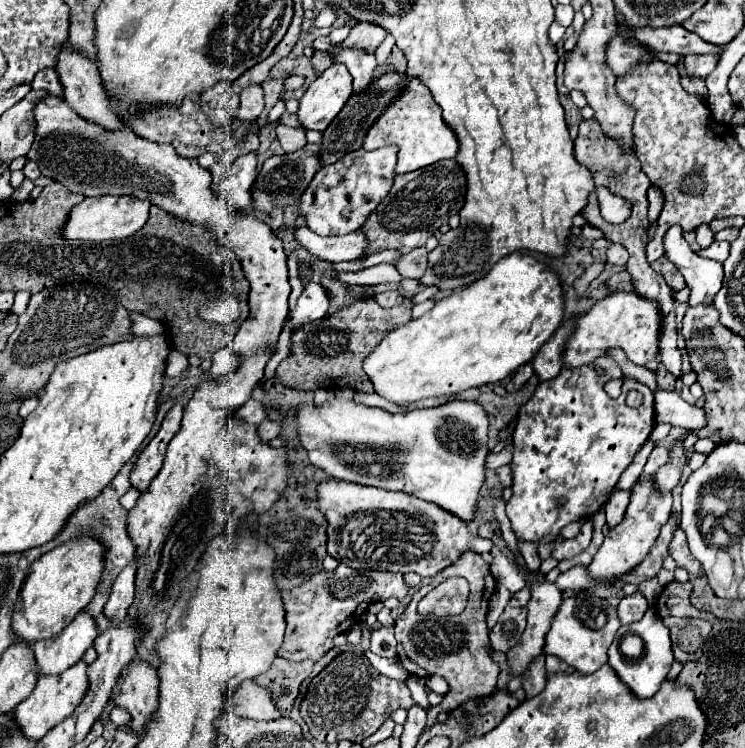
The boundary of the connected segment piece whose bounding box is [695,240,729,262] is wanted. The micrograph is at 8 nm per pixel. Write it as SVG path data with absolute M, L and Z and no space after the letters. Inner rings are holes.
M715 240L707 250L701 250L701 248L699 248L699 250L695 250L695 254L703 256L703 258L713 258L713 260L721 262L723 256L729 256L729 244Z

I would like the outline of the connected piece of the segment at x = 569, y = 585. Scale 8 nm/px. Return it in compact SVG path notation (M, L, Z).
M575 566L567 572L563 572L559 578L557 578L557 588L561 592L565 590L583 590L583 588L593 588L593 586L601 586L599 582L591 580L589 574L587 574L587 568L585 566Z

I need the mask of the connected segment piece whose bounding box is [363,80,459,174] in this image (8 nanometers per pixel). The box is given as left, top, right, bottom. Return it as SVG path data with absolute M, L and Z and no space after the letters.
M411 80L407 90L387 108L387 112L371 126L365 136L365 150L377 150L383 146L397 146L397 164L395 174L405 174L411 170L425 168L445 158L453 158L457 154L459 142L457 136L449 130L449 126L441 118L441 108L435 104L431 92L419 82Z

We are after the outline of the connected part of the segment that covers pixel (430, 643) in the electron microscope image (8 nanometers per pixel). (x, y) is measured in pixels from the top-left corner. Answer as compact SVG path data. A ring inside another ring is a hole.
M467 552L461 556L455 564L445 568L434 578L434 584L438 585L448 577L463 577L469 580L469 600L465 606L465 612L451 618L437 618L437 616L421 616L417 614L417 602L430 592L434 586L419 586L419 590L411 596L411 602L407 604L405 612L395 620L395 638L397 638L397 658L403 664L403 668L415 676L427 678L431 674L441 674L451 690L447 692L445 700L439 706L433 706L427 714L427 728L433 726L435 716L439 712L451 712L459 706L463 706L467 700L477 696L487 696L497 686L499 676L499 664L491 660L491 654L487 648L483 648L483 628L485 618L489 612L489 600L495 592L495 578L489 572L489 566L483 562L481 556L475 556Z

